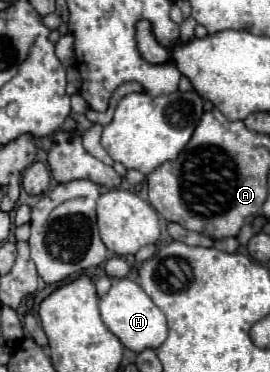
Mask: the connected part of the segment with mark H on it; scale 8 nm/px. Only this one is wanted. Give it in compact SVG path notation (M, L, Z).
M118 278L112 282L112 288L100 298L100 316L106 328L128 348L134 352L142 352L146 348L156 350L168 336L166 318L160 308L150 300L150 296L140 288L140 284L130 278Z

